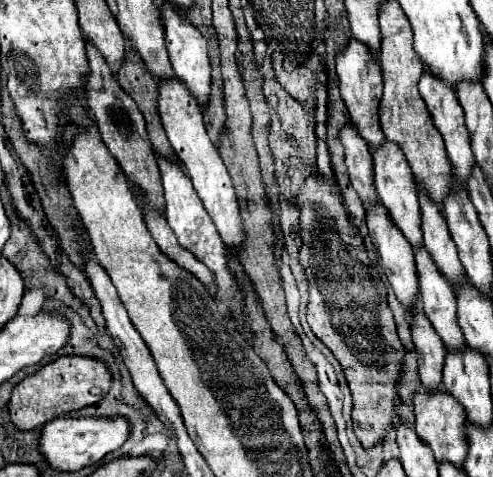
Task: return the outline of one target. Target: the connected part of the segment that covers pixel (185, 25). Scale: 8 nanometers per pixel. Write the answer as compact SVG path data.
M161 4L159 8L165 16L165 40L169 44L169 56L171 56L175 76L187 86L189 94L197 100L199 108L205 110L205 104L209 102L209 94L211 94L211 64L207 56L207 40L197 32L197 28L193 28L191 22L181 20L177 12L169 12L165 4Z

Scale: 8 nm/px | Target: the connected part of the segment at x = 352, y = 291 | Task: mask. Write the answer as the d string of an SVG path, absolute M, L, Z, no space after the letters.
M313 170L311 176L305 178L303 188L293 198L297 210L301 212L299 220L299 236L303 240L299 250L299 262L309 280L309 304L307 304L307 320L313 334L333 352L339 360L347 384L353 394L353 428L359 442L365 448L375 446L385 438L385 430L391 426L391 418L395 414L395 400L397 394L397 378L401 374L401 358L403 358L403 344L395 330L395 320L387 304L387 290L379 272L367 258L363 238L359 230L347 216L341 196L333 194L331 180L317 180L317 172Z

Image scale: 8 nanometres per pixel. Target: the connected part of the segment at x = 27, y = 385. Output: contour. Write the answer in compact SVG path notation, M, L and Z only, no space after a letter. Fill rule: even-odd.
M61 356L35 374L23 378L13 388L13 396L9 400L9 420L17 430L39 428L61 414L99 402L109 392L109 386L111 374L103 362L87 356Z

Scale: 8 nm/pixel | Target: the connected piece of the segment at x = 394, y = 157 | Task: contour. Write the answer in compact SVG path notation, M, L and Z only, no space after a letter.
M385 142L379 148L371 148L371 156L373 156L373 174L375 174L375 188L377 188L379 200L389 210L393 222L401 228L401 232L405 234L409 244L411 246L423 244L423 240L421 240L421 210L419 210L419 202L417 202L415 178L405 160L403 150L393 142Z

